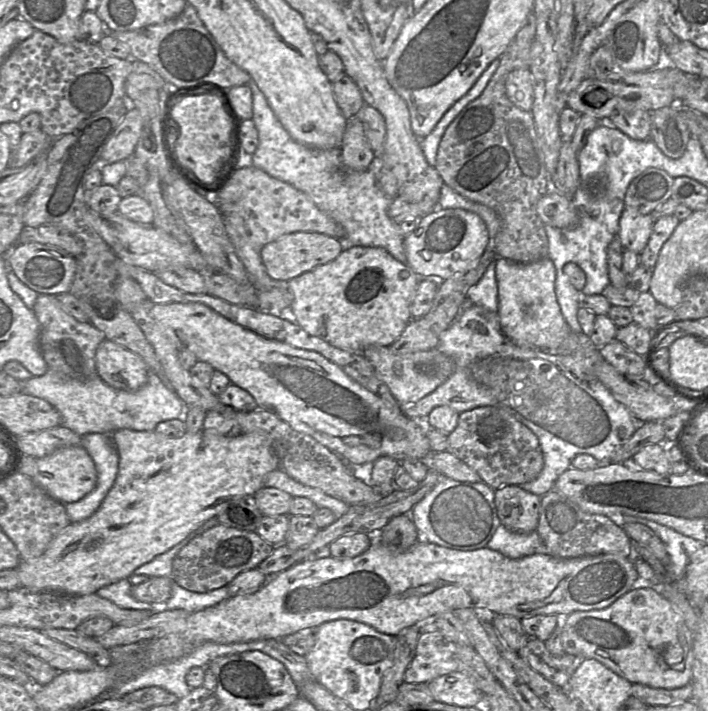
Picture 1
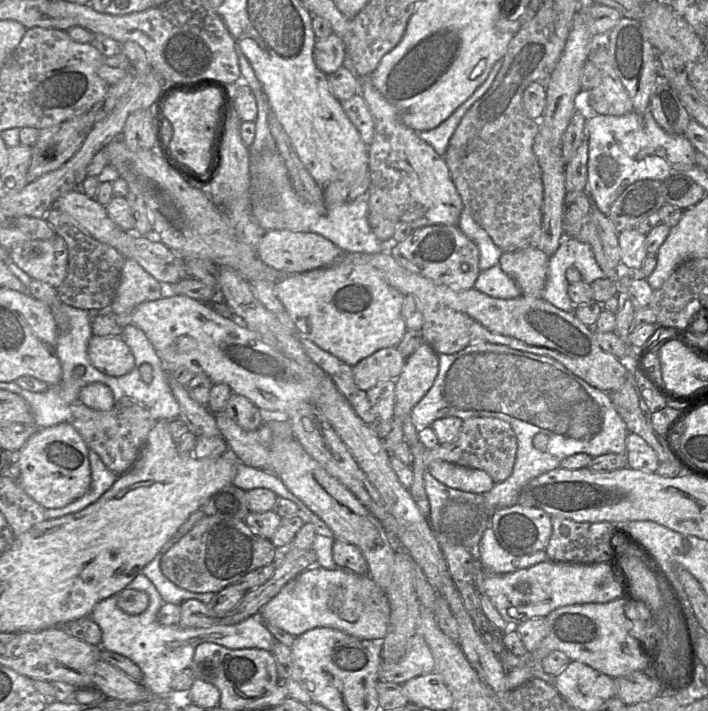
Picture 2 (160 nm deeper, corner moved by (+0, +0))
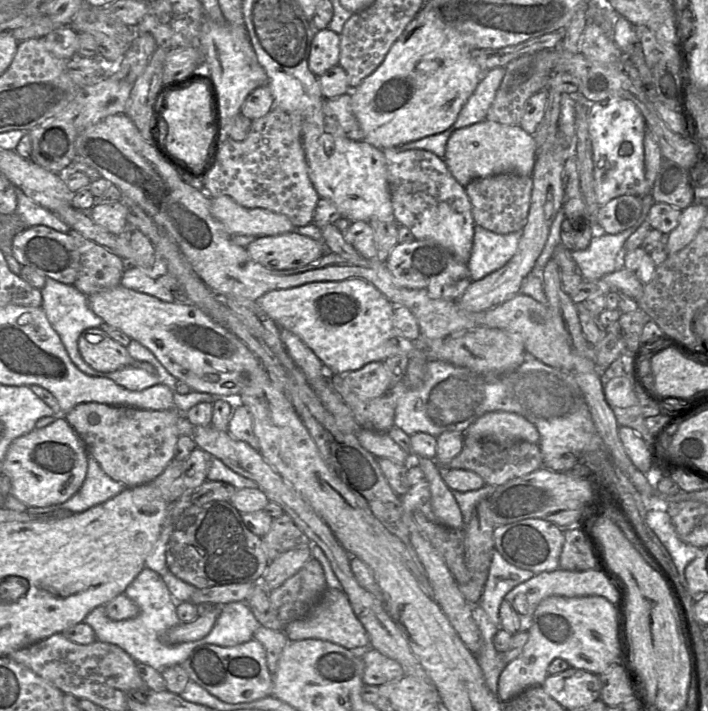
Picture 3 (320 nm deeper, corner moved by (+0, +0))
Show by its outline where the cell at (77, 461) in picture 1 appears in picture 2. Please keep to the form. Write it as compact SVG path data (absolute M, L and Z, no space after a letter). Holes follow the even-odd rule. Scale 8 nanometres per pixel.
M69 422L39 429L16 454L20 485L45 509L64 507L83 496L90 486L88 453L89 448L83 438Z

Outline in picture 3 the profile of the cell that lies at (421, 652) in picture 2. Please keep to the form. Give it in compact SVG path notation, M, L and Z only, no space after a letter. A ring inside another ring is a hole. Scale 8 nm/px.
M368 647L368 650L363 653L363 660L365 663L363 675L365 685L380 686L398 680L405 675L398 662L371 647Z

